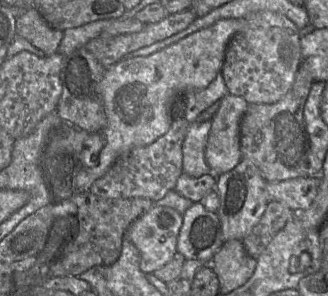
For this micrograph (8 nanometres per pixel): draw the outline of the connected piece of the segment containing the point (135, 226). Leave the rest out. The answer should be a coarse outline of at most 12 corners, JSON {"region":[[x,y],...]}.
{"region":[[153,206],[126,234],[144,274],[174,258],[183,215]]}

